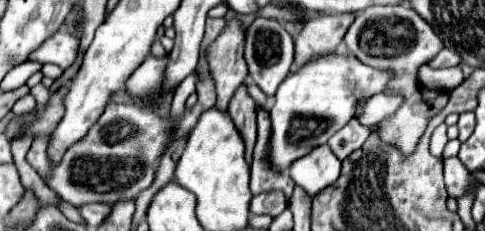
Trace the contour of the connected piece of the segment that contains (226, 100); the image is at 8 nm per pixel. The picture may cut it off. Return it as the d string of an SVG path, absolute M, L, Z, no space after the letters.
M238 20L226 24L224 32L208 46L206 62L216 84L216 108L228 108L236 88L244 84L248 68L244 62L244 28Z

